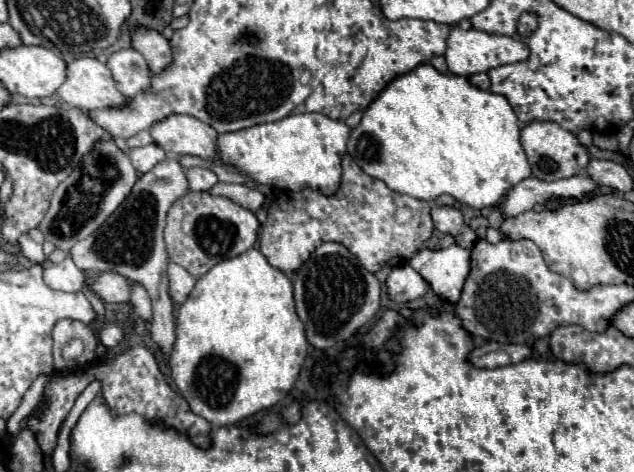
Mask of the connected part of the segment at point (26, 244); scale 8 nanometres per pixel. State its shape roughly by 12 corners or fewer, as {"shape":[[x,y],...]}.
{"shape":[[22,235],[18,245],[28,261],[44,263],[42,245]]}

